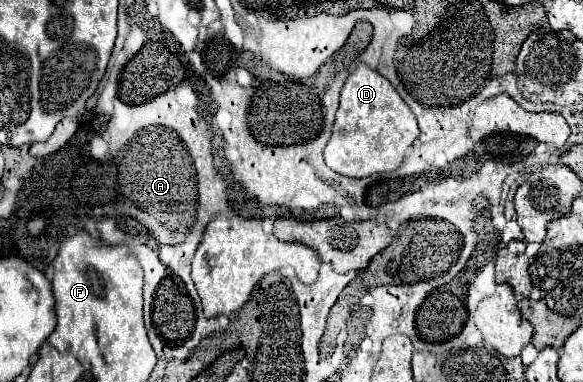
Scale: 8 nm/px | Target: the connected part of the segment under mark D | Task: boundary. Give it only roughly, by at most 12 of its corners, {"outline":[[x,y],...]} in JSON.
{"outline":[[359,64],[341,90],[325,164],[391,172],[417,138],[391,82]]}

